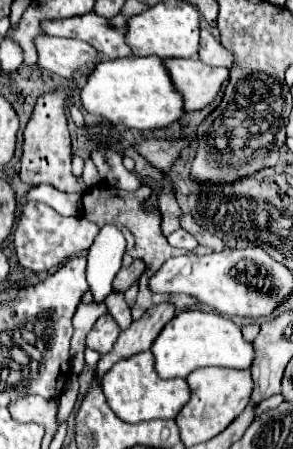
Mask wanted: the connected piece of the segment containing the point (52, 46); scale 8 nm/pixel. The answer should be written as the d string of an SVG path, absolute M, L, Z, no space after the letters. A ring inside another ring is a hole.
M41 35L35 39L35 45L39 53L37 65L61 75L63 79L73 79L77 73L81 73L81 79L85 81L97 65L99 51L79 39Z

